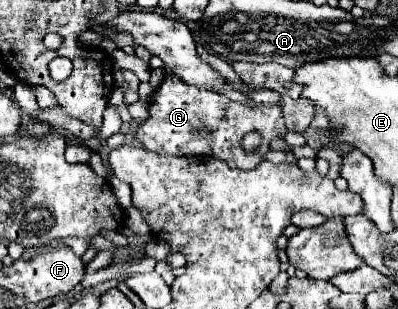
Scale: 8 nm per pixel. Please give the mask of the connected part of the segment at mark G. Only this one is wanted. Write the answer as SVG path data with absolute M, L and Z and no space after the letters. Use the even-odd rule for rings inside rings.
M166 76L158 90L150 98L150 118L138 126L136 138L158 154L172 156L212 156L224 160L232 168L254 168L264 160L268 152L268 142L272 138L282 138L286 126L282 124L282 110L274 106L248 106L226 98L224 94L214 94L210 90L198 90L184 84L176 76ZM248 132L258 132L262 136L260 146L254 152L242 148L242 140Z

